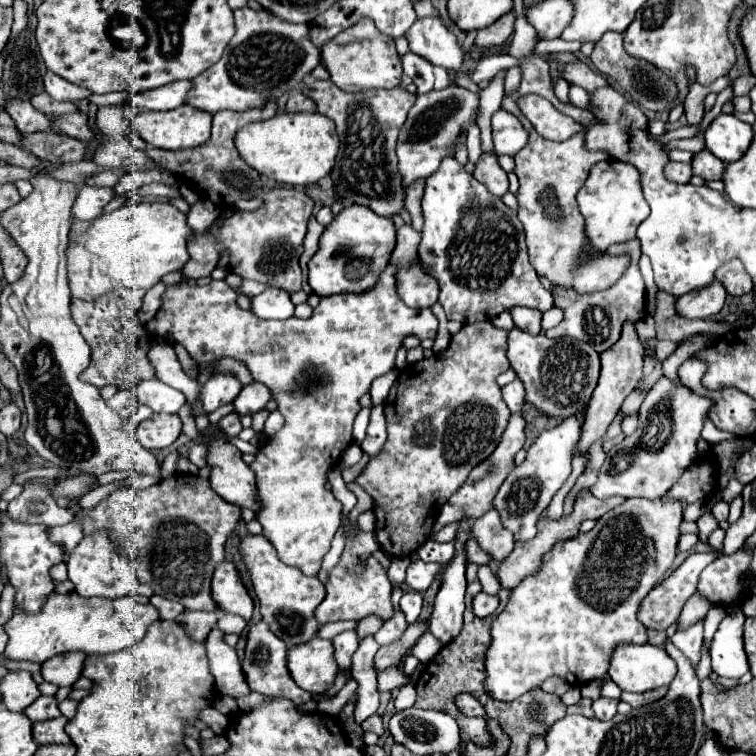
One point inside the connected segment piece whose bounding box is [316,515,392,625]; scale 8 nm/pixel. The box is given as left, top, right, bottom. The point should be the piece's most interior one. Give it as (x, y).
(357, 586)

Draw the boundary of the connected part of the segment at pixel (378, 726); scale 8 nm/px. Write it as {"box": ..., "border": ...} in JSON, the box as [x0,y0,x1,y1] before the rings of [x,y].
{"box":[360,715,384,735],"border":[[[372,715],[370,719],[366,719],[362,725],[360,725],[364,731],[372,731],[376,735],[382,735],[384,733],[384,727],[382,727],[382,717],[380,715]]]}

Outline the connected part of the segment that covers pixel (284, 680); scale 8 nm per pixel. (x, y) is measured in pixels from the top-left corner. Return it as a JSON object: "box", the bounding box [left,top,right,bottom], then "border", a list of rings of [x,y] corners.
{"box":[242,619,312,705],"border":[[[260,619],[258,623],[254,623],[246,635],[246,649],[244,649],[244,661],[242,661],[242,671],[246,675],[248,685],[264,695],[274,695],[274,697],[284,697],[290,699],[296,705],[302,705],[306,701],[312,699],[312,695],[304,689],[300,689],[294,681],[292,675],[286,667],[286,643],[282,639],[278,639],[276,635],[272,635],[268,623],[264,623],[264,619]]]}

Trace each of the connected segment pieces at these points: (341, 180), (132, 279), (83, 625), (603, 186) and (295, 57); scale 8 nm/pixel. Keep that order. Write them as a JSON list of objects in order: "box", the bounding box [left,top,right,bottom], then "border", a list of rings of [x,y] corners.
[{"box":[302,81,416,217],"border":[[[312,81],[302,89],[302,93],[316,103],[318,113],[336,123],[340,151],[330,177],[334,181],[334,191],[338,193],[338,197],[346,203],[366,205],[384,217],[400,213],[404,205],[404,187],[398,173],[396,139],[408,115],[408,109],[416,101],[416,95],[408,93],[402,87],[346,93],[332,81]]]},{"box":[86,203,192,289],"border":[[[138,203],[120,207],[108,215],[92,221],[86,247],[100,257],[98,267],[106,267],[108,279],[128,289],[152,289],[162,281],[166,273],[180,271],[190,259],[188,239],[192,229],[186,223],[186,215],[172,203]]]},{"box":[4,593,160,663],"border":[[[52,593],[48,595],[44,607],[40,613],[28,615],[20,605],[14,605],[14,615],[4,625],[4,631],[8,635],[6,643],[6,657],[14,661],[34,661],[44,663],[46,659],[70,653],[70,651],[82,651],[86,655],[106,655],[116,653],[120,649],[126,649],[140,641],[148,625],[152,625],[156,619],[160,619],[160,613],[156,607],[140,605],[136,603],[134,609],[134,597],[128,599],[80,599],[80,595],[74,593]]]},{"box":[578,159,650,249],"border":[[[606,159],[592,167],[578,193],[578,207],[586,219],[586,235],[594,247],[606,249],[612,243],[636,237],[638,225],[650,215],[650,207],[640,189],[640,173],[634,165]]]},{"box":[188,7,322,113],"border":[[[250,7],[234,9],[236,35],[228,43],[222,59],[208,71],[192,79],[188,105],[216,113],[220,109],[248,111],[262,107],[270,99],[280,99],[284,93],[298,87],[316,65],[322,63],[320,49],[308,39],[308,25],[284,23],[284,19]]]}]

